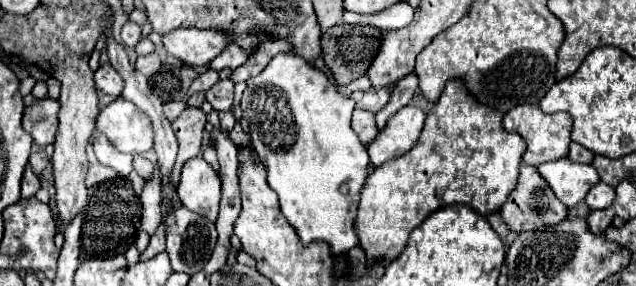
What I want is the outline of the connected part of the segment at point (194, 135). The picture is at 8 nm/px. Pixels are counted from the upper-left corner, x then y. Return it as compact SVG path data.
M187 107L175 121L173 121L173 131L179 139L179 155L177 163L171 173L171 181L177 185L181 167L185 161L197 157L201 153L201 139L203 139L203 129L205 129L205 113L199 107Z

